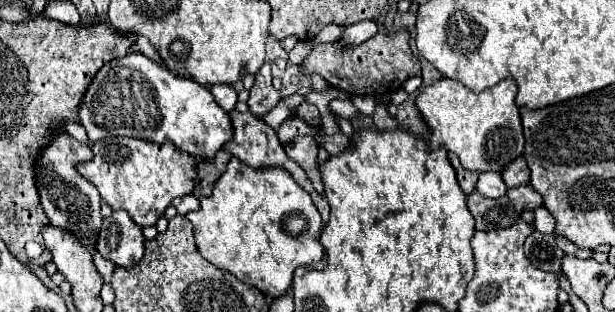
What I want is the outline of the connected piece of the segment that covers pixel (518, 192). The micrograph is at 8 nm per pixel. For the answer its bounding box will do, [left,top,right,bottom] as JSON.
[506,185,542,213]

